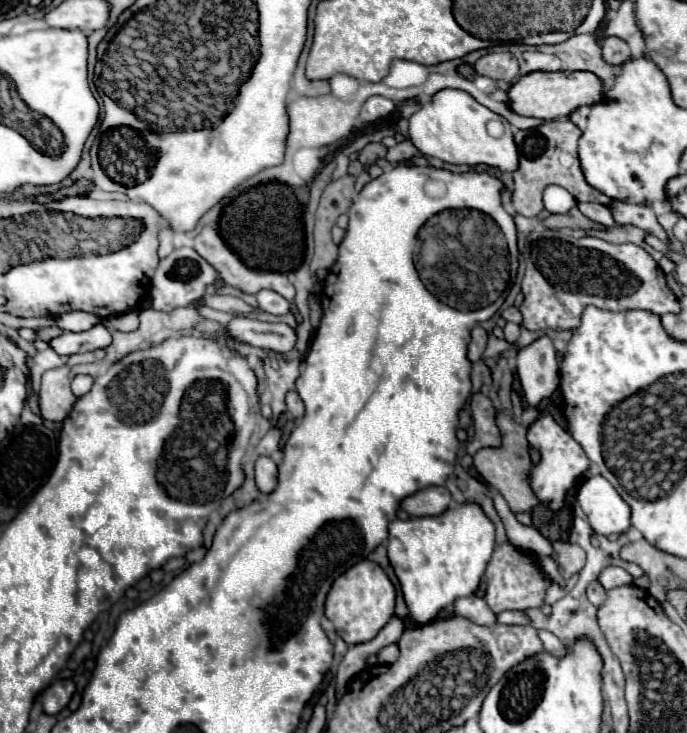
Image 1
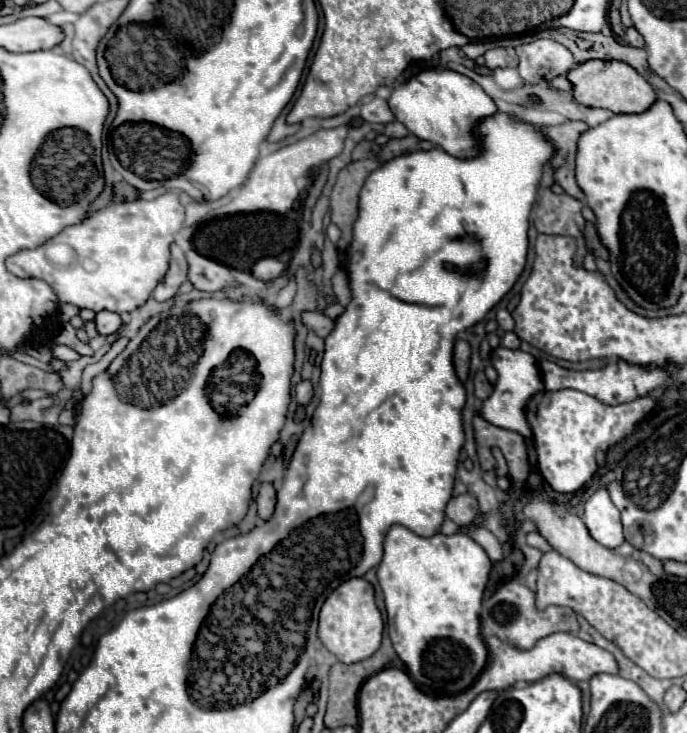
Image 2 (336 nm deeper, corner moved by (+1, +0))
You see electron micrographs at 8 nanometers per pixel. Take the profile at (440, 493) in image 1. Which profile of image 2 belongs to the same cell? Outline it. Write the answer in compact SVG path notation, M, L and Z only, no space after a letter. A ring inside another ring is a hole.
M459 494L459 496L453 496L449 502L447 502L447 508L445 508L445 516L451 518L455 524L459 526L467 526L475 520L479 512L479 504L475 500L473 494Z

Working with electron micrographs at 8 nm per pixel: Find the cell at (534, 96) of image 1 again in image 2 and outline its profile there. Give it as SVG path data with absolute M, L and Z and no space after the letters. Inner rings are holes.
M603 60L583 62L569 70L567 78L573 84L573 100L589 108L605 108L615 114L637 114L645 112L657 100L651 84L641 78L629 64L617 60L611 60L609 66Z

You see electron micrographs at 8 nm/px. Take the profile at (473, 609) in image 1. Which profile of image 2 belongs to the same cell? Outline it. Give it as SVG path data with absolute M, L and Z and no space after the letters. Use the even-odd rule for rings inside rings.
M517 580L505 582L489 600L483 602L481 614L481 634L495 634L503 642L509 642L511 646L519 650L533 648L533 644L553 632L577 632L579 622L573 610L563 606L549 606L547 610L539 612L535 608L535 592L531 592L527 586L519 584Z

